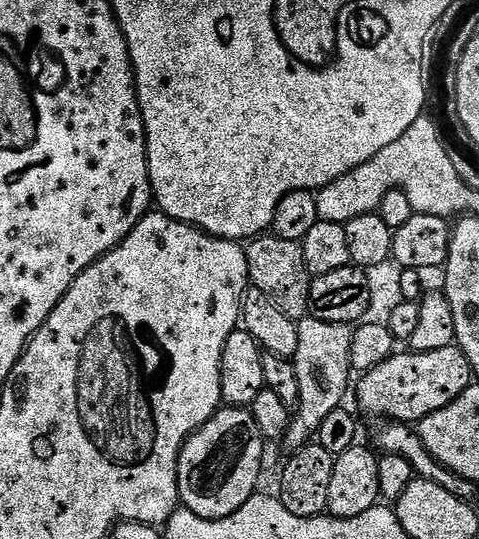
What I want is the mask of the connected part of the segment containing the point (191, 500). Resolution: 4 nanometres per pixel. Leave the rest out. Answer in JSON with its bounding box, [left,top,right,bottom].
[178,407,262,519]

